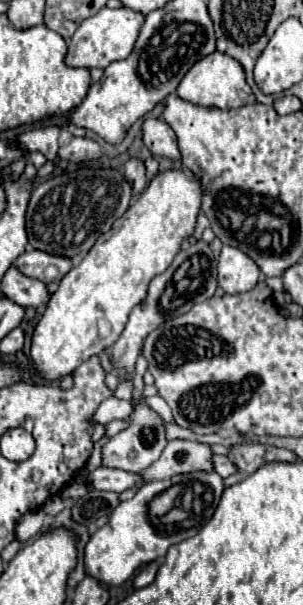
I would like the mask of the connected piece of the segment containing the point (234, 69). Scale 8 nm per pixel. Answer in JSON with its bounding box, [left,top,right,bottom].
[177,52,255,110]

